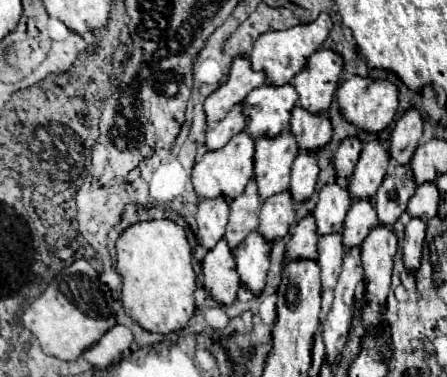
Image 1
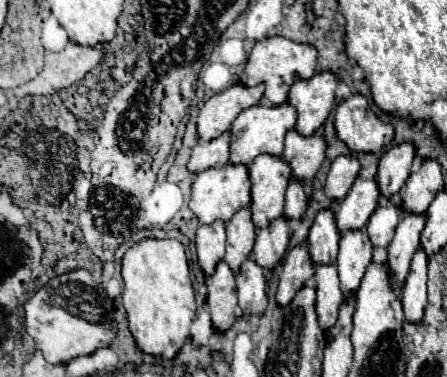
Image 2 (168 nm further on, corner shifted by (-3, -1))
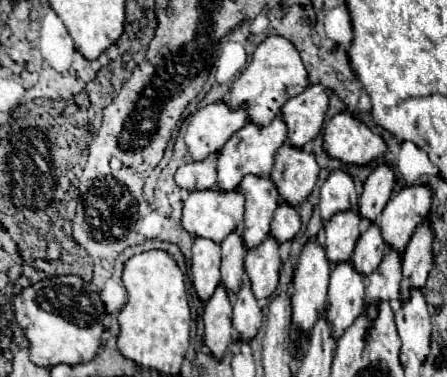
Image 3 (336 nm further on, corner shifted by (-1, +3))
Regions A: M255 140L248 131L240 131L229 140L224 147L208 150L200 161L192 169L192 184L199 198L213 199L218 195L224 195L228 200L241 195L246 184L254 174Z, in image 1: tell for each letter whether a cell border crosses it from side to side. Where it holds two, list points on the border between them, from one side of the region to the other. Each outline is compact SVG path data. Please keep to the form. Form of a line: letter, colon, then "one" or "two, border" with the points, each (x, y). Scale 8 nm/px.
A: one

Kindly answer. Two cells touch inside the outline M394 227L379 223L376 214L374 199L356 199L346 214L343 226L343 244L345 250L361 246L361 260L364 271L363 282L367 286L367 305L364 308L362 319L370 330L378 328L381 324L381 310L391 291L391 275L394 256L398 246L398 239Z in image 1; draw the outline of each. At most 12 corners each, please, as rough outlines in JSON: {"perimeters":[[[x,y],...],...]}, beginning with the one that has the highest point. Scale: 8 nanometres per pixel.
{"perimeters":[[[356,199],[343,226],[345,250],[379,225],[374,199]],[[379,223],[361,246],[367,286],[362,319],[381,324],[398,239]]]}

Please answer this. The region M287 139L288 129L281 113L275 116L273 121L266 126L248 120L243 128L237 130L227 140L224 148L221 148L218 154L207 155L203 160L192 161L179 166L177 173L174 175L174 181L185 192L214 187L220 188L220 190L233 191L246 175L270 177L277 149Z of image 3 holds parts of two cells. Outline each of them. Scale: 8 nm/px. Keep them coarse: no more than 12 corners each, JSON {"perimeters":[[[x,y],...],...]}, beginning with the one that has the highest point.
{"perimeters":[[[281,113],[248,120],[217,154],[216,187],[233,191],[246,175],[270,177],[287,139]],[[217,154],[179,166],[185,192],[216,187]]]}

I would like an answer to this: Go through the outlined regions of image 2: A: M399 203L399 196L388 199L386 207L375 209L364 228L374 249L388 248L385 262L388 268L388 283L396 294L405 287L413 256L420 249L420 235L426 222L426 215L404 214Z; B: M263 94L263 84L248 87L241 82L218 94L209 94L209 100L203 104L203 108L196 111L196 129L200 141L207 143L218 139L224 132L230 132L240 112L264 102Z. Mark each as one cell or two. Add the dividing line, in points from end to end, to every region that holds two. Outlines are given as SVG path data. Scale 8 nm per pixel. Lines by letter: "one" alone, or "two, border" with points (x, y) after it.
A: two, border (404, 214), (397, 222), (388, 247)
B: one

